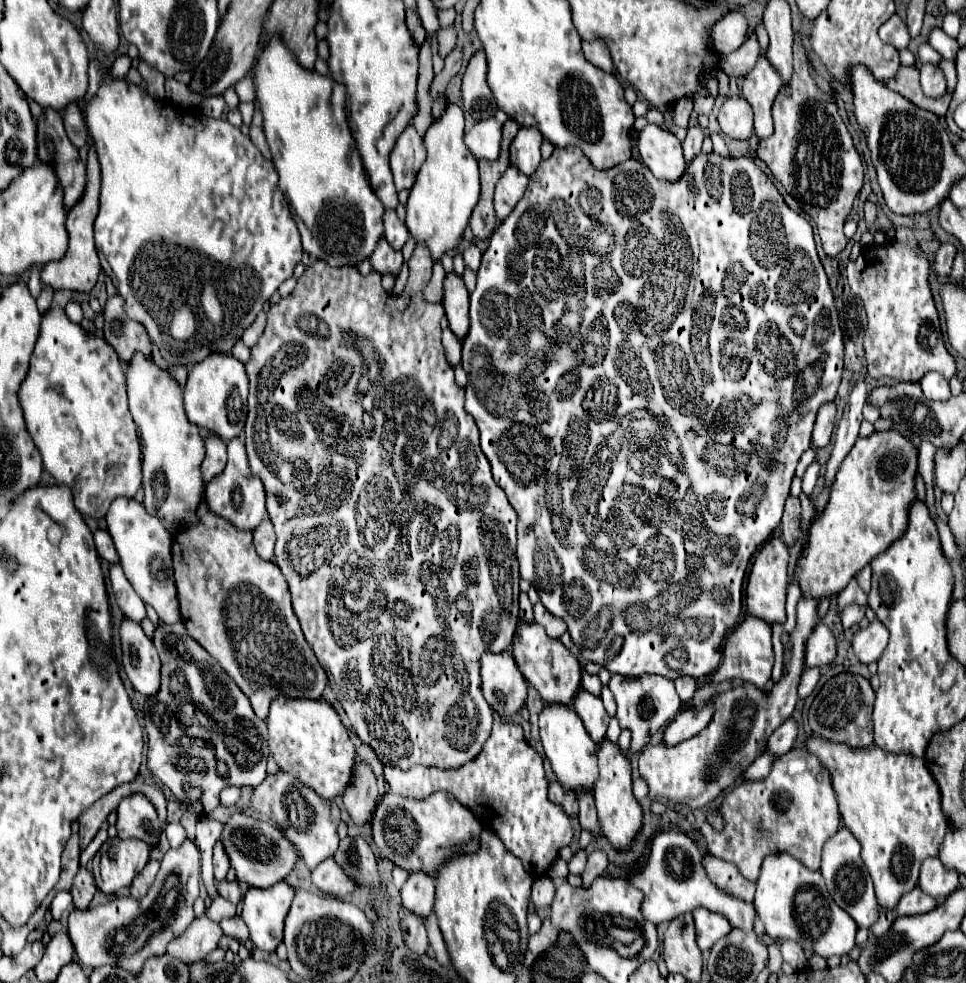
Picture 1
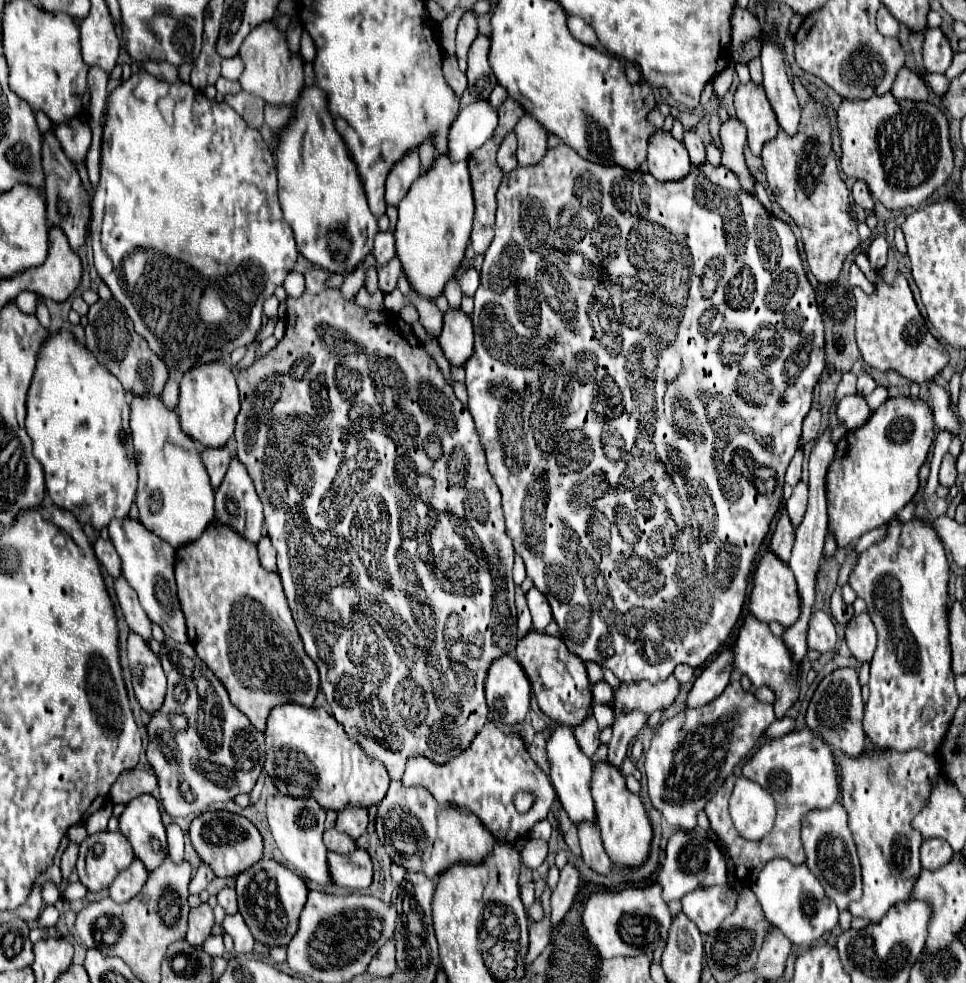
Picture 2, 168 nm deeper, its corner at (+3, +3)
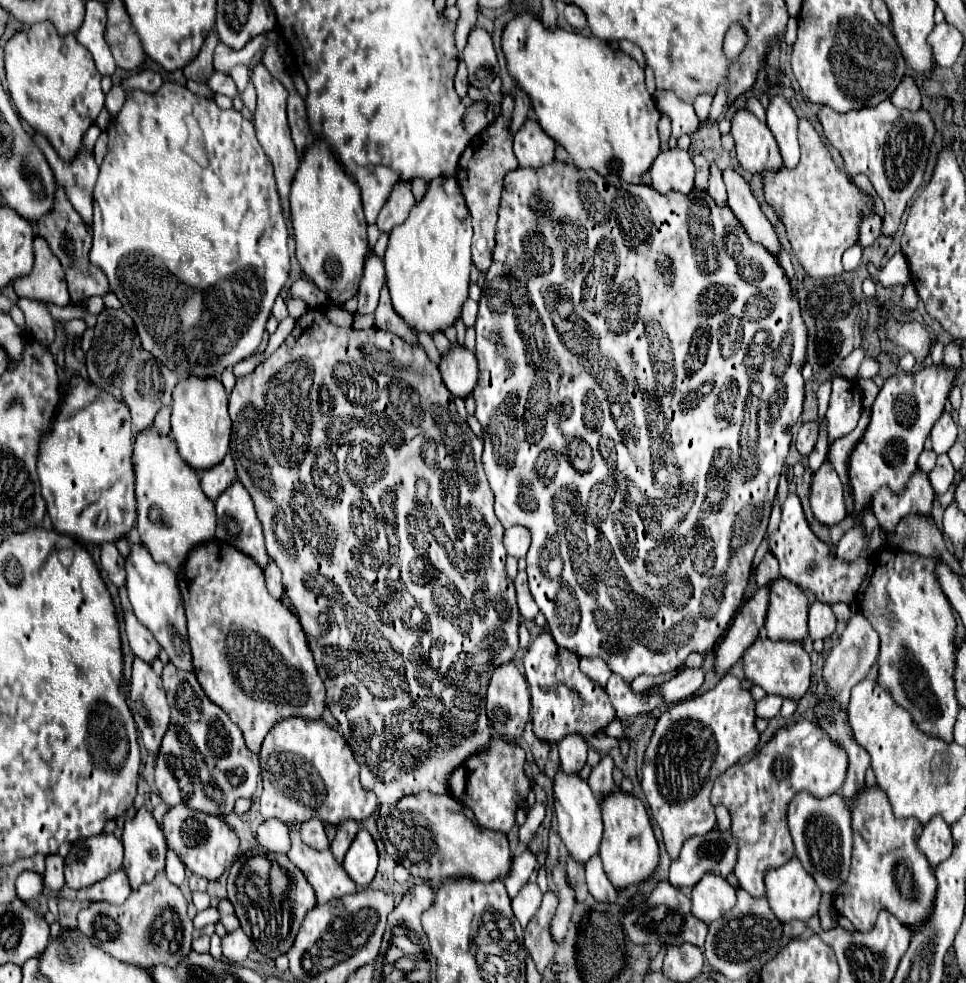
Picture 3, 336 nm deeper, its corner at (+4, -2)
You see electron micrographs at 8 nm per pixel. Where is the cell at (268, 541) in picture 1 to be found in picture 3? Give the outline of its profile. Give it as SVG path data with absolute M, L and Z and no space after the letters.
M271 561L265 569L265 579L267 579L267 589L269 593L275 597L275 599L283 599L285 591L283 591L283 585L281 585L281 571L279 567Z

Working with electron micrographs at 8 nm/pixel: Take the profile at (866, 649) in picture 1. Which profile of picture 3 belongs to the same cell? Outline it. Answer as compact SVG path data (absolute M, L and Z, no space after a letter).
M857 611L857 613L851 615L851 619L847 621L845 631L841 633L841 637L837 639L837 643L827 651L827 657L823 659L821 677L827 683L827 697L833 699L837 705L847 707L851 687L855 683L859 683L861 679L865 679L865 675L877 663L877 657L879 657L879 635L871 627L869 619L861 611Z

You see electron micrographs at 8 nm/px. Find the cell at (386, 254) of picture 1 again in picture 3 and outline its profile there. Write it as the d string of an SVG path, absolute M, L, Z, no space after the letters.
M385 287L381 293L381 299L379 299L379 307L375 311L375 327L395 333L397 337L405 339L407 343L417 343L417 335L411 329L407 329L407 325L403 325L403 321L399 321L399 317L395 317L395 311L391 309L391 299L389 299L389 293Z

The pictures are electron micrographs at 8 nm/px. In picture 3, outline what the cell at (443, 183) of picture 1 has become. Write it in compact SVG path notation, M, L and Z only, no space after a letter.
M455 177L451 181L433 181L407 221L391 231L383 265L393 309L407 327L433 335L455 325L469 297L472 238L471 219Z

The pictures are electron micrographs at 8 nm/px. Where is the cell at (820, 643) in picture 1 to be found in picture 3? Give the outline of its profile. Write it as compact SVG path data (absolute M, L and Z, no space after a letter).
M813 601L809 605L809 637L815 639L825 639L835 631L835 615L831 611L831 605Z

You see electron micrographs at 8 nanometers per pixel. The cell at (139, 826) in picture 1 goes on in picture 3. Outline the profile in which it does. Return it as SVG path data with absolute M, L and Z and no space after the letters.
M141 807L137 815L125 823L123 845L123 871L127 873L131 889L139 889L143 883L151 883L155 875L165 869L167 843L163 841L159 823L145 807Z

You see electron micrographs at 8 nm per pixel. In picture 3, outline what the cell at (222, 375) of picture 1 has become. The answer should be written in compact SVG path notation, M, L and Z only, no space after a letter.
M187 377L175 387L171 409L171 435L177 443L179 455L189 463L189 467L205 471L223 461L231 437L231 419L227 413L227 393L223 383L215 377L209 377L207 381Z

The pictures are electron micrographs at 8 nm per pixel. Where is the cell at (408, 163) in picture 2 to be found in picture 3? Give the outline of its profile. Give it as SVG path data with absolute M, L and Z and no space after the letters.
M395 185L391 197L387 199L387 205L383 205L377 217L379 231L391 233L395 225L401 225L407 219L413 205L415 205L415 199L411 193L411 185Z

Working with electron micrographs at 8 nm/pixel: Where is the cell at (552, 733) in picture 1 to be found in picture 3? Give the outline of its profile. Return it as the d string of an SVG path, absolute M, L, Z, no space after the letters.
M557 773L553 783L553 799L555 799L555 815L557 815L557 831L569 851L569 855L585 865L595 853L599 853L599 845L603 839L603 821L601 821L601 805L599 799L591 793L587 781L579 779L577 775Z

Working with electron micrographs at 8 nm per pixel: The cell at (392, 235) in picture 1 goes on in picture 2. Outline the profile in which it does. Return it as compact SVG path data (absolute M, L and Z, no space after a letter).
M390 230L376 234L374 256L380 264L386 264L388 260L392 260L396 256L396 240L394 240L394 234Z

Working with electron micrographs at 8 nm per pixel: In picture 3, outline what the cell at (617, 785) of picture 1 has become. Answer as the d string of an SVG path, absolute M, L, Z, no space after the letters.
M623 791L611 793L607 801L601 801L605 837L601 841L599 857L603 861L603 869L615 889L625 889L639 881L645 881L653 875L659 865L659 847L645 811L645 805L639 797Z

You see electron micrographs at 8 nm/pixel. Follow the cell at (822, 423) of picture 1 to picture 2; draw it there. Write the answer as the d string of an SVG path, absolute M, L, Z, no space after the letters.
M812 408L808 412L808 416L804 418L804 428L802 428L802 442L812 442L818 438L818 432L820 432L820 422L822 422L822 412Z

